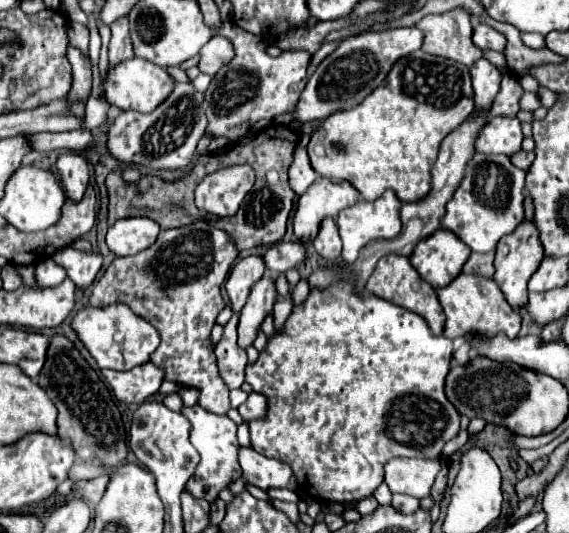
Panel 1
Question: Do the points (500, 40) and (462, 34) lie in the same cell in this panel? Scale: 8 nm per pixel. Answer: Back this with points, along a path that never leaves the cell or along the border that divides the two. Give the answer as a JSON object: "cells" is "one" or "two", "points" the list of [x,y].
{"cells":"two","points":[[474,25],[472,39],[473,42],[476,44],[476,47],[479,47],[483,52]]}

